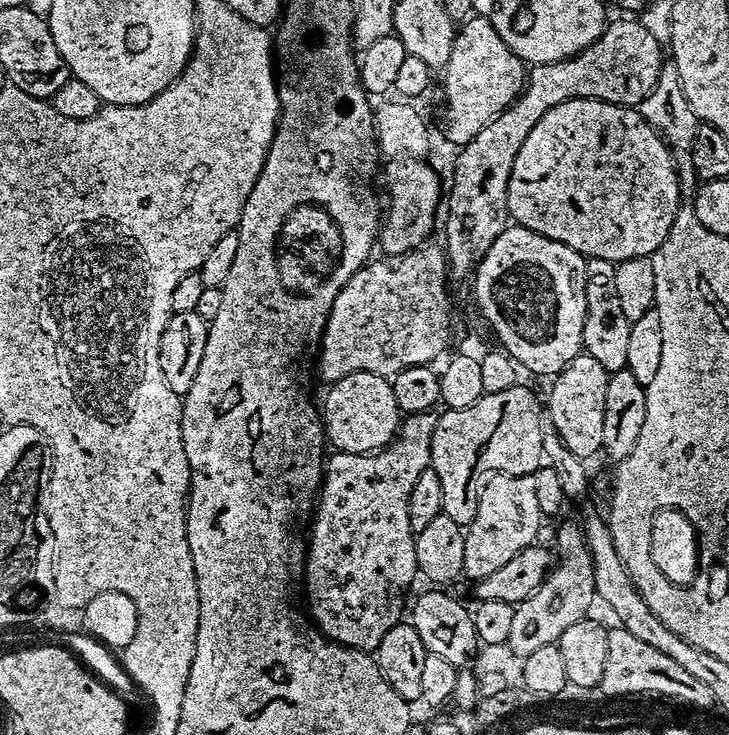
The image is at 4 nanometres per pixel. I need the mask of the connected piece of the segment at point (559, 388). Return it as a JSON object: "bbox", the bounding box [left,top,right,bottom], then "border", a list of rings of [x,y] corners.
{"bbox":[546,354,609,458],"border":[[[581,354],[575,356],[551,381],[552,393],[548,396],[548,404],[546,400],[546,416],[562,442],[566,442],[566,450],[570,450],[570,454],[591,458],[603,449],[602,417],[606,414],[609,375],[595,358]]]}

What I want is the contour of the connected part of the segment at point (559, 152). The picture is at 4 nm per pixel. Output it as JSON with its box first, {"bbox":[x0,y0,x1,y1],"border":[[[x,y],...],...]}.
{"bbox":[508,100,682,261],"border":[[[567,100],[554,110],[542,114],[538,126],[530,130],[526,142],[522,142],[522,150],[518,150],[518,158],[514,158],[514,170],[510,170],[508,183],[508,214],[515,223],[534,230],[546,238],[554,238],[554,242],[562,242],[575,252],[580,252],[586,258],[606,258],[607,260],[622,261],[639,256],[651,256],[666,242],[666,234],[670,234],[670,226],[674,226],[674,218],[682,206],[680,190],[680,174],[676,170],[676,161],[664,137],[657,129],[645,123],[643,116],[635,107],[622,104],[608,104],[604,100]]]}

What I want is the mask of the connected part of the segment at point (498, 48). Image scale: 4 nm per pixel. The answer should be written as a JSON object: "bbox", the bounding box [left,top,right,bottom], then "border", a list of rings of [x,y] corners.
{"bbox":[442,15,526,146],"border":[[[471,15],[459,25],[449,62],[442,69],[444,96],[448,99],[448,121],[444,136],[455,146],[472,141],[481,130],[486,130],[502,110],[506,110],[524,91],[526,65],[524,61],[498,38],[498,30],[484,16]]]}

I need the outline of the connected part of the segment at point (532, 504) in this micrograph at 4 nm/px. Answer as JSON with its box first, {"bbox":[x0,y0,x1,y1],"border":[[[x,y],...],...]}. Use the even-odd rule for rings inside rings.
{"bbox":[463,474,542,582],"border":[[[492,474],[483,481],[478,498],[478,510],[468,525],[466,538],[466,558],[463,575],[469,576],[472,582],[486,578],[486,574],[494,574],[506,562],[510,562],[512,554],[521,546],[533,543],[536,527],[542,523],[538,510],[538,498],[535,492],[534,475],[505,476]]]}

